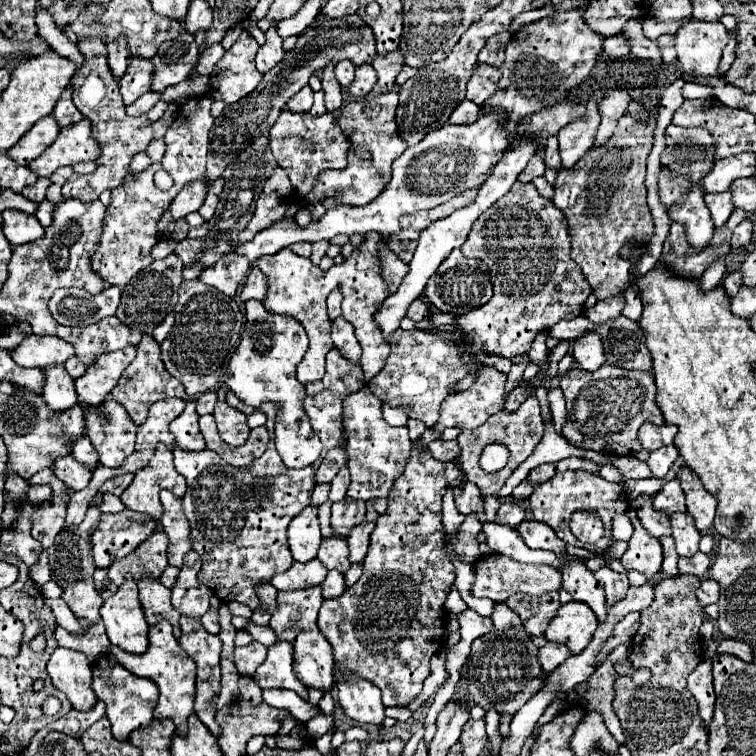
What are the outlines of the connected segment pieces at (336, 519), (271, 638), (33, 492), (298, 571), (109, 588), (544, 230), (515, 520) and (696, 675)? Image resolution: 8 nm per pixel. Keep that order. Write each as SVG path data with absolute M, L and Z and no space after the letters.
M343 499L339 503L333 503L333 515L331 515L331 529L337 537L349 537L351 529L361 525L365 521L365 503Z
M249 621L243 629L245 629L247 633L251 633L253 639L259 641L259 643L263 643L265 647L269 647L269 645L273 645L273 643L277 641L277 637L273 635L273 629L271 629L271 627L261 627L261 625L255 625L253 621Z
M33 485L27 495L29 495L29 501L31 501L31 503L41 505L41 503L45 503L47 499L51 499L53 491L51 491L49 485Z
M313 559L309 563L293 563L291 569L285 573L277 573L271 579L271 585L279 591L289 591L289 589L305 589L319 585L327 575L327 569L319 559Z
M97 569L95 571L95 587L97 587L103 601L109 599L111 595L115 595L115 591L117 591L117 585L107 577L107 569Z
M515 183L511 191L501 197L493 207L489 207L475 223L461 247L465 257L477 257L487 263L495 295L483 307L469 311L457 319L459 331L467 337L467 351L487 353L499 357L515 357L523 355L531 349L533 339L541 331L549 331L561 319L575 319L581 315L587 297L591 295L591 287L585 283L581 269L571 259L571 239L567 229L565 215L553 205L551 199L539 195L539 191L531 183Z
M505 501L501 503L497 517L493 519L499 525L507 525L507 527L517 527L525 517L525 509L521 503L513 503L513 501Z
M705 657L695 671L687 677L689 683L689 691L693 693L693 697L697 699L699 705L699 713L701 719L705 723L705 727L709 727L711 717L713 717L713 703L715 703L715 691L713 691L713 675L711 675L713 667L711 667L711 659Z

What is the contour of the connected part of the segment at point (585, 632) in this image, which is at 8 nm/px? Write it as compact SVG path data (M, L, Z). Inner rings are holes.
M569 601L567 605L559 607L557 615L545 631L545 637L547 641L567 645L569 651L577 655L589 645L597 625L597 617L589 607L577 601Z

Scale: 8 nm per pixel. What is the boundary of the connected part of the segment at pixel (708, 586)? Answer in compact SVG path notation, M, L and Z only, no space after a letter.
M705 579L701 583L701 587L697 589L697 601L705 607L705 605L711 605L711 603L717 603L717 599L719 599L717 583L713 583L713 579Z

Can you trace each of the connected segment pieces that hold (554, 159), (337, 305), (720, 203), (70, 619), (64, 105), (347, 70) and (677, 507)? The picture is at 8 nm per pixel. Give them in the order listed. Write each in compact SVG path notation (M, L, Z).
M549 137L549 143L543 151L543 161L545 161L545 169L559 169L561 159L559 159L559 147L557 147L557 137Z
M333 289L331 295L327 297L327 309L329 309L329 319L331 321L341 315L341 299L343 299L341 289Z
M723 191L723 193L707 193L705 195L705 205L711 211L713 223L715 227L721 227L731 211L733 211L733 201L731 201L731 191Z
M45 599L45 603L53 609L55 619L57 619L57 623L59 623L63 629L67 629L67 631L71 631L71 633L76 635L84 633L84 629L81 629L77 617L71 613L69 605L67 605L63 599Z
M65 87L65 91L61 93L61 97L59 97L59 101L57 101L55 109L53 109L53 117L55 117L55 121L57 121L59 127L69 127L69 125L73 125L73 123L77 123L77 121L83 119L79 115L77 107L73 105L71 95L73 95L73 89Z
M337 63L335 75L343 87L349 87L355 79L355 65L353 63Z
M677 479L669 481L669 483L655 495L653 507L655 507L657 511L665 511L667 515L671 515L671 513L675 513L675 511L681 511L681 513L683 513L683 511L687 509L687 507L685 507L685 495L683 495Z

